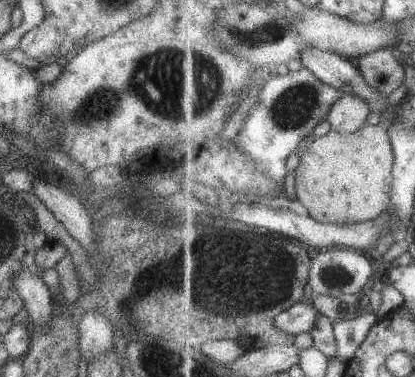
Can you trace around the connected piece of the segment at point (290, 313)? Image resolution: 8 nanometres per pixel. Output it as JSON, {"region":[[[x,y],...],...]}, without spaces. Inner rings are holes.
{"region":[[[306,301],[284,311],[276,319],[276,324],[280,330],[298,336],[300,333],[312,332],[320,316],[322,313],[318,311],[318,307],[311,301]]]}

